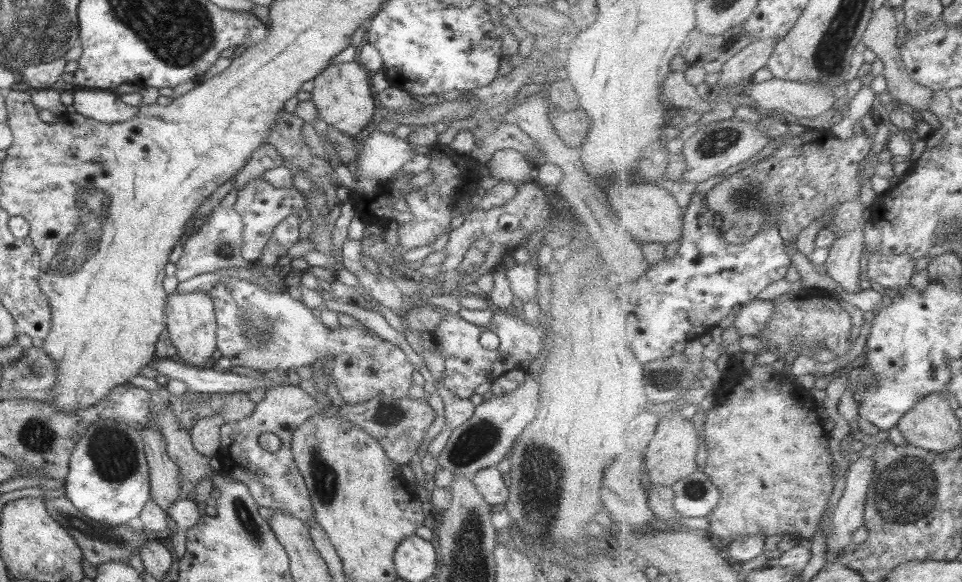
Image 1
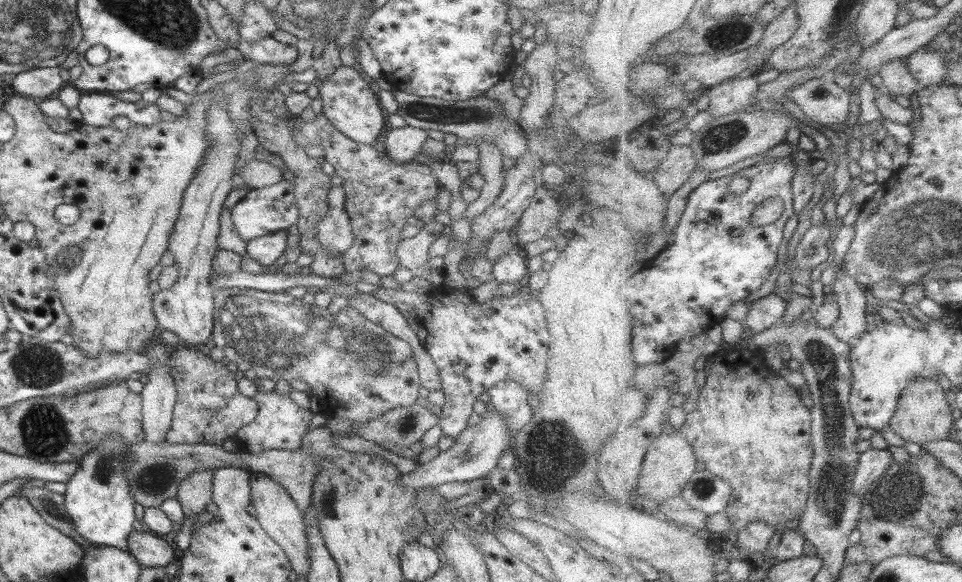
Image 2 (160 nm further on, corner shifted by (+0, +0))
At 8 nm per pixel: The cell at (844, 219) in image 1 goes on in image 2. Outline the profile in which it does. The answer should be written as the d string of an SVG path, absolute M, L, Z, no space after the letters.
M844 259L838 268L837 279L829 291L840 304L840 319L831 329L843 342L855 344L864 333L867 333L865 287L846 273Z

